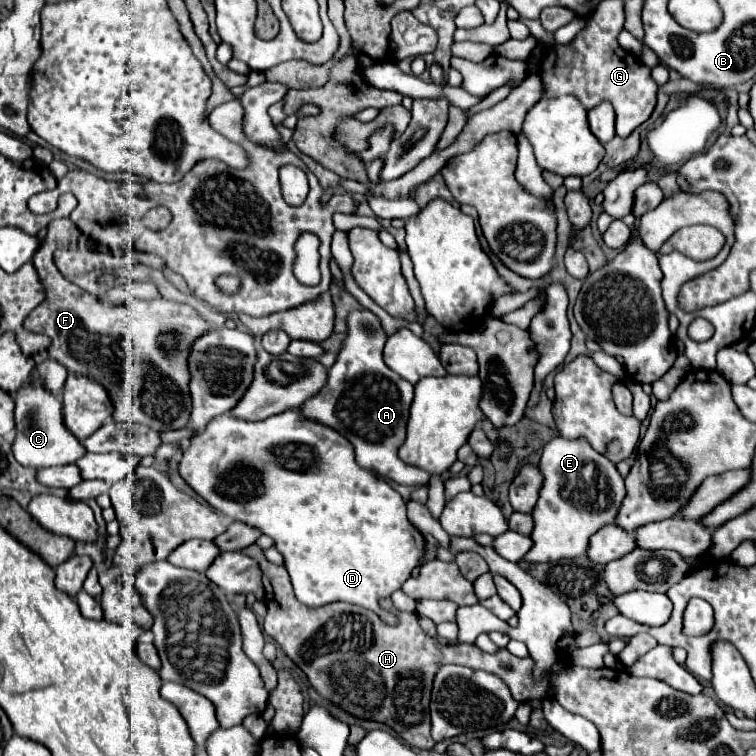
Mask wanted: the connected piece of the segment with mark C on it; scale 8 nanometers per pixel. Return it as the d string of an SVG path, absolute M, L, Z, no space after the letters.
M27 385L13 395L15 397L15 429L17 429L17 439L13 443L13 455L15 459L33 469L43 469L43 467L57 467L65 463L75 463L79 457L85 455L85 449L79 445L77 437L73 437L65 427L63 427L63 411L61 411L61 399L43 391L41 387Z

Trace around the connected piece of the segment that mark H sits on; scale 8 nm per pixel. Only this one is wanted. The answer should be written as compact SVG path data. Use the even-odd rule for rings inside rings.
M253 544L243 550L253 557L263 569L263 585L265 585L265 603L267 617L263 629L269 637L273 637L283 651L305 671L309 683L327 699L341 705L345 711L359 719L373 719L395 729L411 747L433 749L435 739L431 737L431 721L429 721L429 699L433 687L433 675L445 663L465 665L469 669L481 669L487 673L497 673L507 687L511 689L517 701L543 699L551 695L551 683L533 683L531 667L533 661L529 657L519 659L511 655L507 649L501 653L489 655L477 649L475 645L451 645L441 647L433 637L429 637L413 613L397 613L397 623L385 623L377 613L367 611L359 605L351 603L331 603L325 607L305 607L293 595L293 587L289 583L289 575L283 565L271 565L263 556L263 549ZM503 665L509 665L511 671L505 671ZM401 677L419 677L421 679L421 697L419 707L413 707L411 701L403 701L399 709L395 699L395 685Z

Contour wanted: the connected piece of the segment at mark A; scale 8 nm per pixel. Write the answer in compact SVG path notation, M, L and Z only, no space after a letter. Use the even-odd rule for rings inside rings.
M367 309L351 311L347 315L347 337L341 343L335 365L327 371L327 383L319 395L313 395L303 403L301 413L307 415L307 419L325 423L345 435L353 443L357 463L361 467L373 469L399 485L421 487L429 483L429 475L413 465L403 463L397 457L399 443L405 441L409 407L413 401L413 385L395 375L383 363L385 341L387 335L377 315ZM365 325L371 325L373 333L367 333Z

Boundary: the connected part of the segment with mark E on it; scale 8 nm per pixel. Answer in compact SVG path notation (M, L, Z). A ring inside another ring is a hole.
M563 437L543 447L539 471L543 475L543 487L539 489L539 501L531 513L531 517L535 517L535 527L531 531L533 547L523 561L547 563L585 555L591 535L603 525L613 523L617 515L625 497L623 477L617 473L615 465L597 453L585 439L571 441Z

